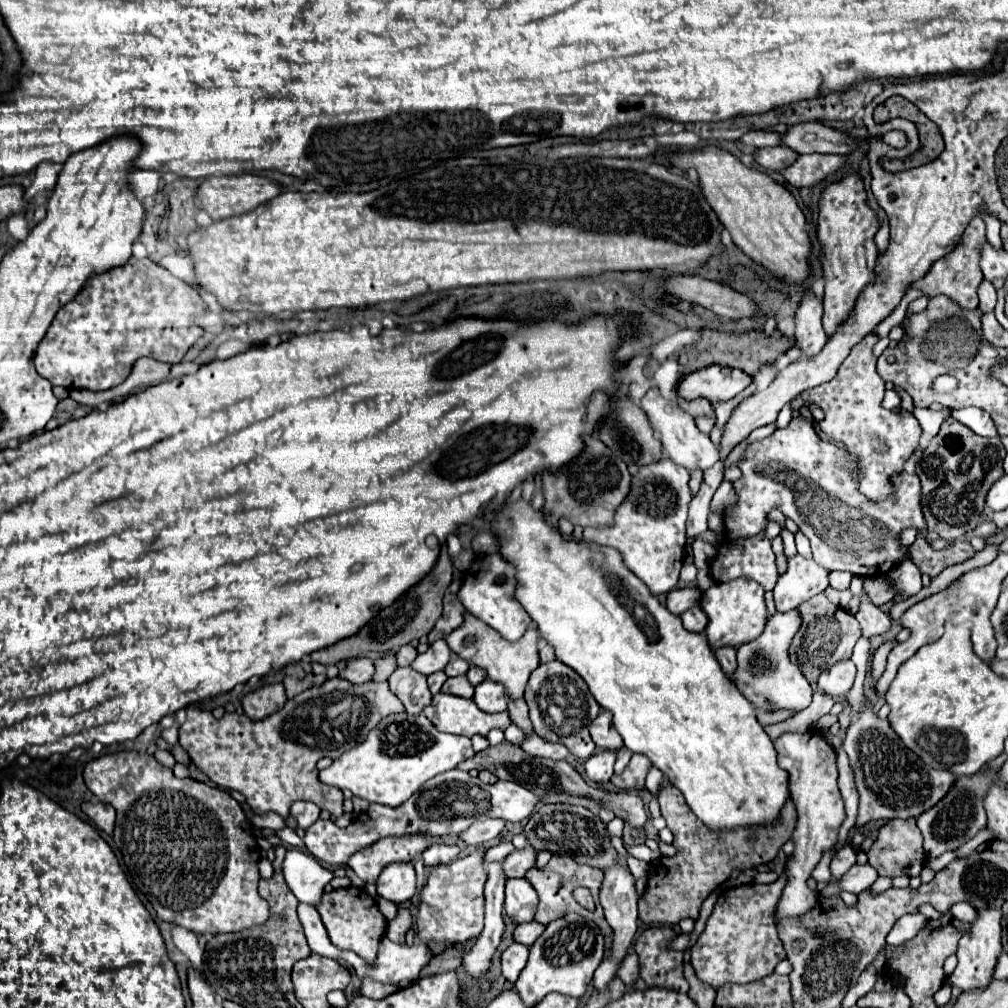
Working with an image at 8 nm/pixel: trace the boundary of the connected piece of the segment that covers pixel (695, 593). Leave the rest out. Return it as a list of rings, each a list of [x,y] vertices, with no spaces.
[[[682,587],[682,589],[672,589],[666,599],[666,607],[674,615],[682,615],[690,607],[698,605],[702,599],[702,591],[696,587]]]

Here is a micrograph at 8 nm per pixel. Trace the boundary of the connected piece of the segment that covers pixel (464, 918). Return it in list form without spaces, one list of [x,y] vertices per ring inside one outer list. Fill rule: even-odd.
[[[478,849],[470,853],[468,857],[456,859],[446,865],[438,865],[430,871],[428,883],[420,891],[420,903],[418,903],[418,915],[416,915],[416,931],[422,943],[440,943],[440,945],[452,945],[454,949],[464,947],[472,937],[478,937],[484,927],[484,883],[488,875],[484,869],[484,849]]]

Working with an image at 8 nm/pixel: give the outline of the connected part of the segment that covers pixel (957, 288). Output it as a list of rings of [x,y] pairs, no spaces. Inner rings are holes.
[[[974,217],[960,243],[954,247],[954,251],[950,251],[946,257],[938,259],[932,269],[926,273],[926,277],[922,277],[920,281],[916,281],[912,287],[914,289],[922,289],[928,297],[934,297],[934,295],[948,295],[950,299],[954,299],[960,307],[966,307],[966,309],[976,309],[978,307],[978,295],[976,295],[976,289],[980,285],[980,281],[984,279],[982,277],[982,271],[980,271],[980,243],[984,243],[984,221],[982,217]]]

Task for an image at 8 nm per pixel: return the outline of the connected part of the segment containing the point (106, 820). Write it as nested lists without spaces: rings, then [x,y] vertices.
[[[86,801],[86,803],[82,803],[82,811],[90,817],[90,821],[94,821],[104,833],[112,833],[114,831],[114,819],[116,819],[116,811],[110,807],[110,805],[106,805],[106,803],[100,803],[100,801],[96,801],[96,803],[92,803],[92,801]]]

